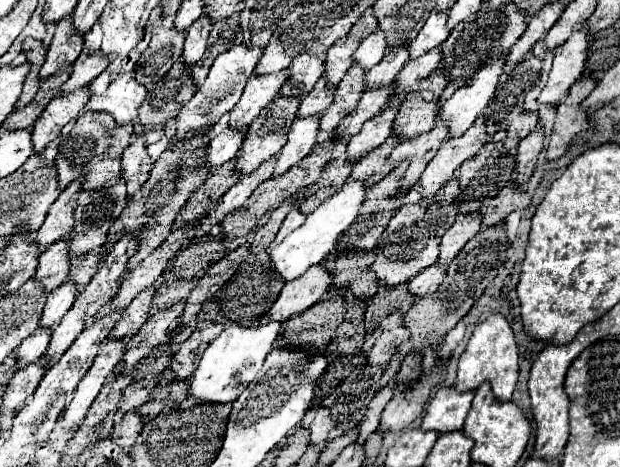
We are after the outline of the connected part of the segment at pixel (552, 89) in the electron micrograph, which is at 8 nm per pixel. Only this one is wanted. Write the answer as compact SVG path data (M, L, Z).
M580 29L570 35L570 39L556 49L554 65L550 69L550 79L538 97L538 103L556 105L566 99L566 93L574 81L580 79L586 63L588 41L592 39L588 29Z

